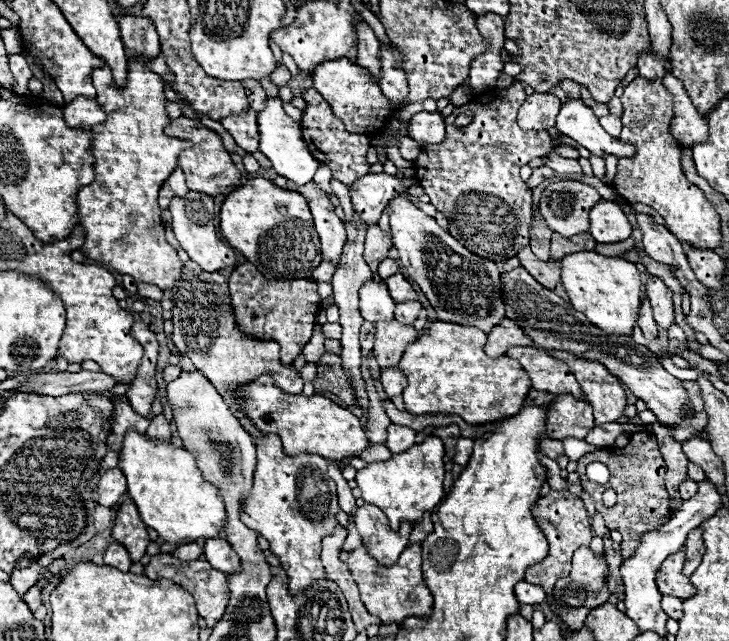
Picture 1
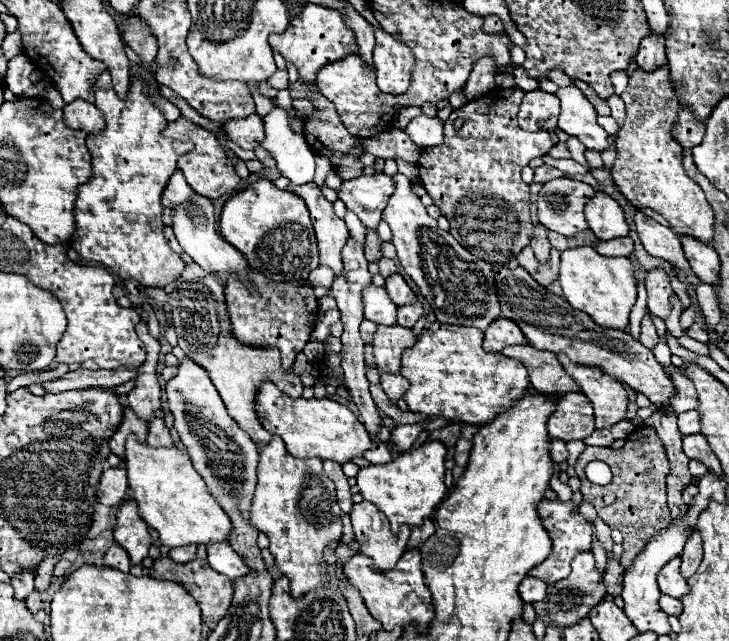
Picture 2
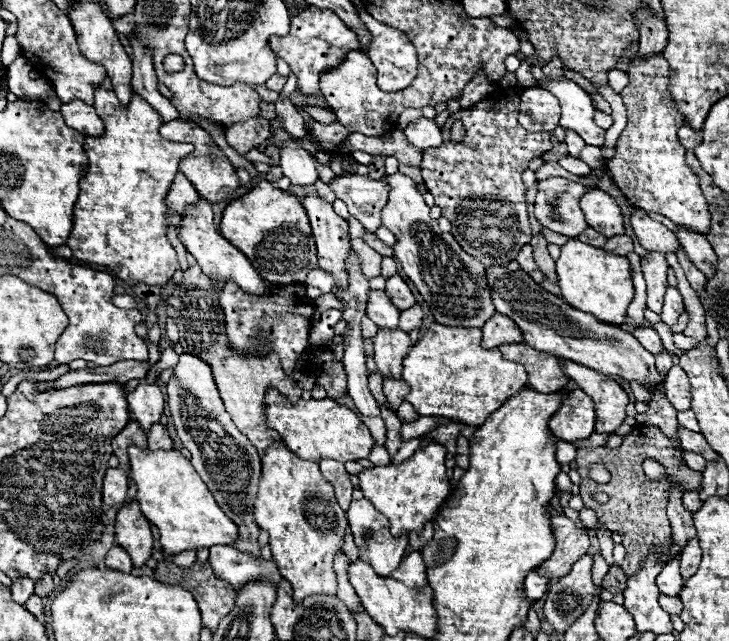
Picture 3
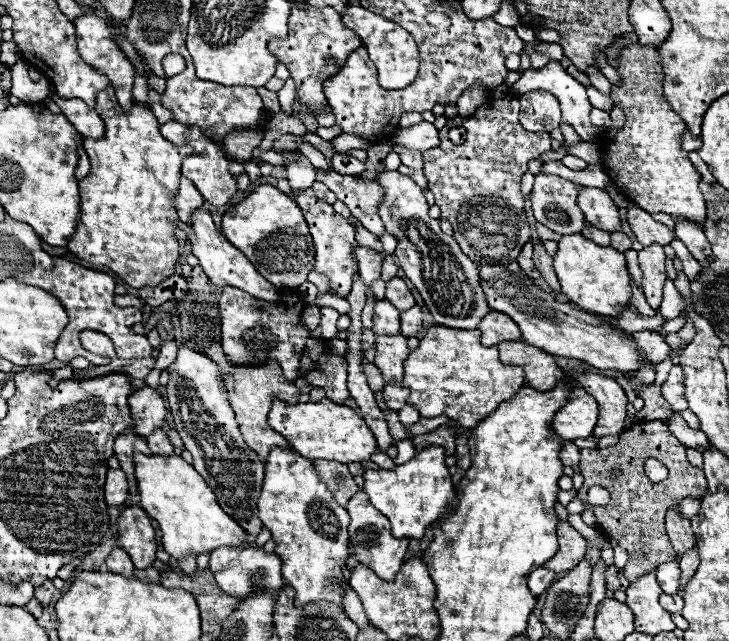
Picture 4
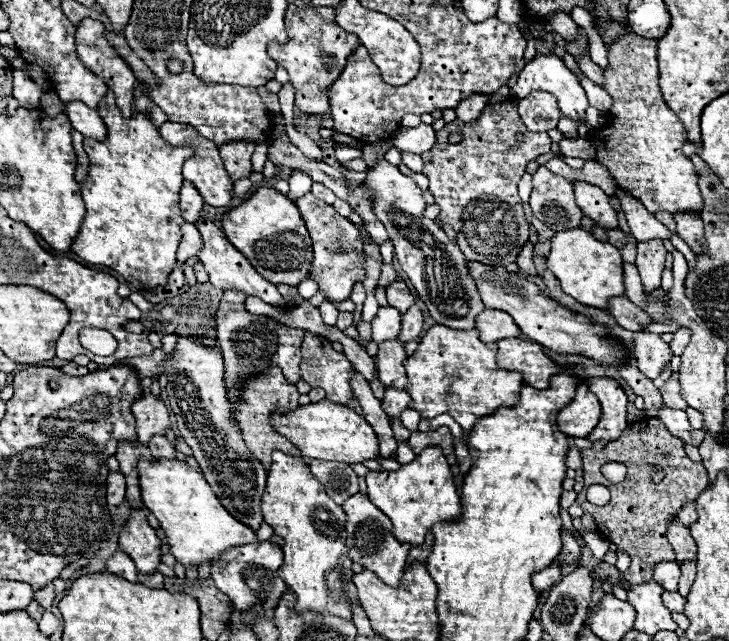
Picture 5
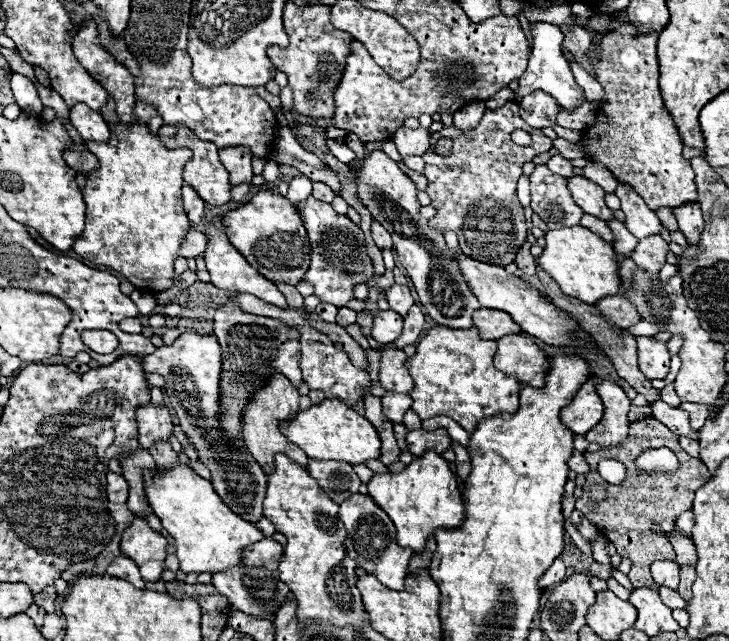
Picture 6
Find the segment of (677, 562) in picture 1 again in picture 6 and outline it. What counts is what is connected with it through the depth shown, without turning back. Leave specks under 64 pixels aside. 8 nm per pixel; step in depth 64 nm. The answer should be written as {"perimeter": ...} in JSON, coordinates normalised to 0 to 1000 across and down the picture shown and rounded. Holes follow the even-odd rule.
{"perimeter":[[[900,874],[892,883],[892,892],[897,899],[897,908],[905,914],[925,917],[930,914],[930,899],[933,899],[933,883],[925,874]]]}

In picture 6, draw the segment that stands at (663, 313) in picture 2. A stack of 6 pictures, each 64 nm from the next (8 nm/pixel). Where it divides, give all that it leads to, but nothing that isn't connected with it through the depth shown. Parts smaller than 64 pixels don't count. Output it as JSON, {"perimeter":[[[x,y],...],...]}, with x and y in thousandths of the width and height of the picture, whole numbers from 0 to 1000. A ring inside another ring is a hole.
{"perimeter":[[[894,365],[886,368],[875,378],[875,384],[867,393],[867,406],[875,415],[883,415],[883,421],[889,421],[889,427],[903,431],[908,412],[914,409],[914,396],[916,396],[916,378],[908,374],[908,368]]]}

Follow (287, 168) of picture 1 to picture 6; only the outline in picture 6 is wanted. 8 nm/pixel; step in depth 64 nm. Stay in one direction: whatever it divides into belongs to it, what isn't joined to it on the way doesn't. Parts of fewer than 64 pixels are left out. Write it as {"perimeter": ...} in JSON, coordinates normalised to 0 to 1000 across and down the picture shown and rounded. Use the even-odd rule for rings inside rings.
{"perimeter":[[[409,275],[398,284],[398,296],[395,296],[392,309],[401,318],[409,318],[409,315],[417,315],[425,303],[428,303],[428,281],[420,275]]]}

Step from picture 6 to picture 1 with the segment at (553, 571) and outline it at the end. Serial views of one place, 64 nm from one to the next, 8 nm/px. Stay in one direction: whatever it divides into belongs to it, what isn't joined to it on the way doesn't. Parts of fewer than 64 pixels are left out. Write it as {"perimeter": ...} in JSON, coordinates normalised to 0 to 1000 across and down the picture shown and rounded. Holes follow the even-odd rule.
{"perimeter":[[[713,908],[708,911],[708,933],[713,942],[741,942],[749,936],[749,924],[743,920],[743,914],[727,911],[727,908]]]}

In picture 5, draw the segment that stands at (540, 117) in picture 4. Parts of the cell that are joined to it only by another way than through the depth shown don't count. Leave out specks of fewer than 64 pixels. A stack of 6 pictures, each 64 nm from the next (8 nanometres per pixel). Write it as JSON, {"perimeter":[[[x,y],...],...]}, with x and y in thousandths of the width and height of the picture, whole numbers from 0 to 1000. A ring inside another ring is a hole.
{"perimeter":[[[730,144],[722,153],[711,156],[711,175],[724,203],[735,206],[752,206],[763,200],[771,181],[763,153],[752,144]]]}

